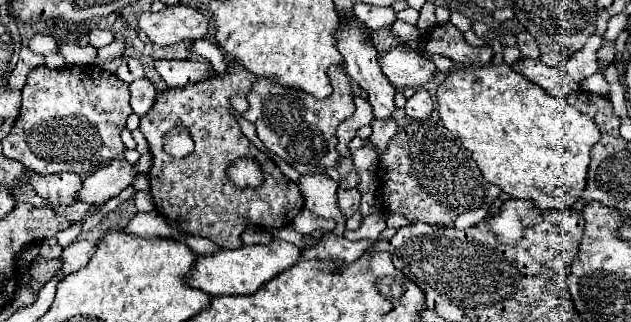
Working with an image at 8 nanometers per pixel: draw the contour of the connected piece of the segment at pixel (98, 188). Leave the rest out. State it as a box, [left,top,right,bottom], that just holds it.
[78,160,134,206]

